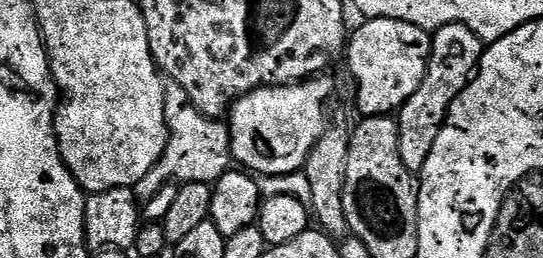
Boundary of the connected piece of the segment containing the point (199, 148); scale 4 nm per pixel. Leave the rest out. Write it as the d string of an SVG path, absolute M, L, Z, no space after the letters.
M176 82L170 83L165 93L165 113L169 122L169 141L156 166L135 185L136 194L141 198L154 196L161 188L174 182L214 185L234 163L233 138L229 135L228 123L204 116L190 103L189 96Z

